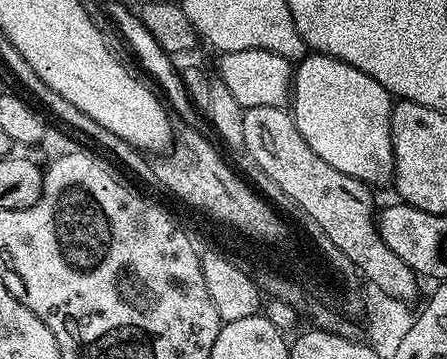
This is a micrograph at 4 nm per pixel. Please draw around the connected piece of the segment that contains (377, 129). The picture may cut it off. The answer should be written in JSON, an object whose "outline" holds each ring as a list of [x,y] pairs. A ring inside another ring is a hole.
{"outline":[[[308,53],[295,64],[290,114],[298,125],[298,133],[302,133],[302,137],[306,137],[306,145],[310,145],[322,161],[334,165],[338,173],[346,173],[369,185],[392,179],[392,132],[388,130],[388,119],[392,115],[393,102],[393,96],[378,85],[374,77],[366,77],[362,69],[354,69],[354,65],[346,65],[329,55]]]}

